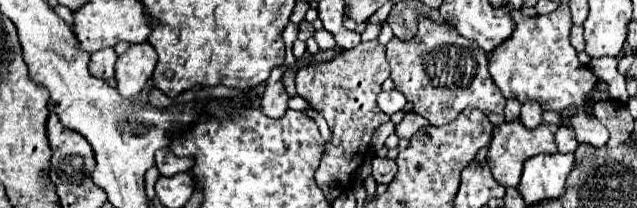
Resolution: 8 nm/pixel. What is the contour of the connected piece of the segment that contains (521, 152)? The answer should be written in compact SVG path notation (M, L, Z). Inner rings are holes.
M520 121L514 123L502 123L498 127L494 127L494 135L492 135L492 143L490 143L490 151L488 151L488 161L492 165L492 173L494 177L504 185L504 187L518 187L520 183L520 175L522 175L522 167L524 161L540 155L540 153L558 153L556 143L554 143L554 133L546 127L540 125L534 131L528 131L526 127L520 125Z

